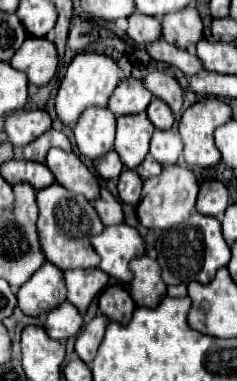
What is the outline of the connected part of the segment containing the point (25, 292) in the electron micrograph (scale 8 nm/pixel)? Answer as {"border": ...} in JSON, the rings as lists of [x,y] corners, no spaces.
{"border":[[[45,262],[29,282],[21,286],[17,292],[19,308],[27,316],[43,316],[53,310],[57,304],[65,302],[65,280],[63,270]]]}

